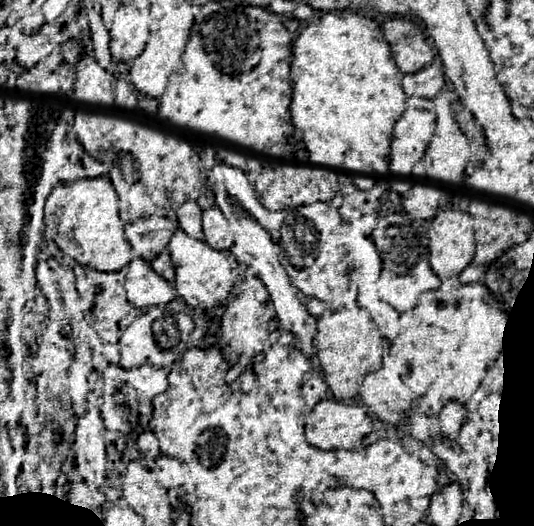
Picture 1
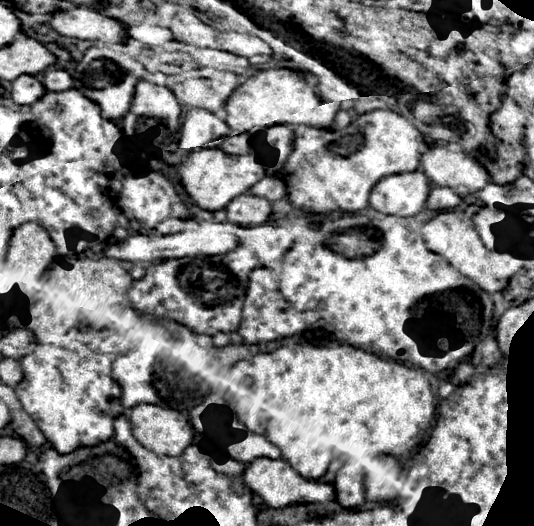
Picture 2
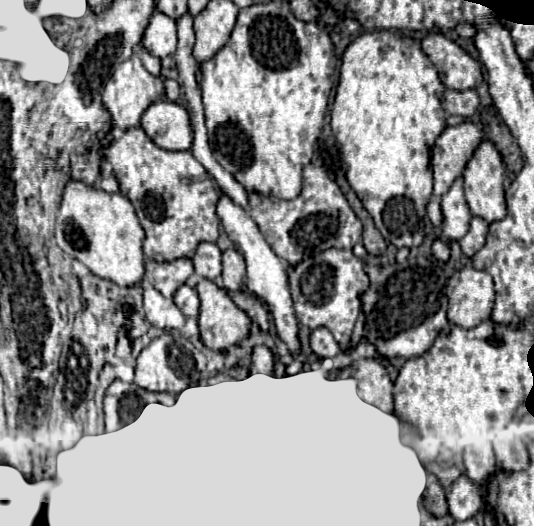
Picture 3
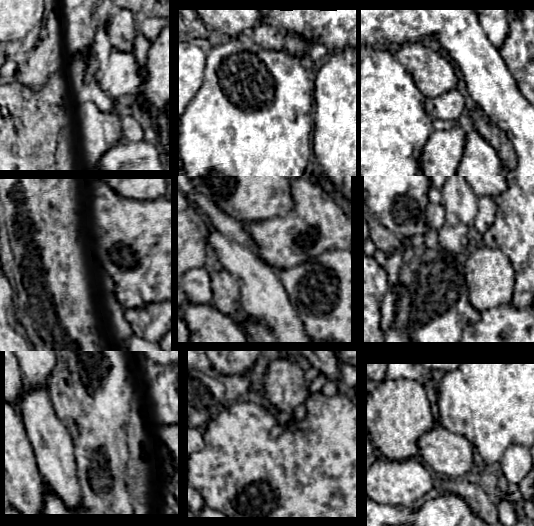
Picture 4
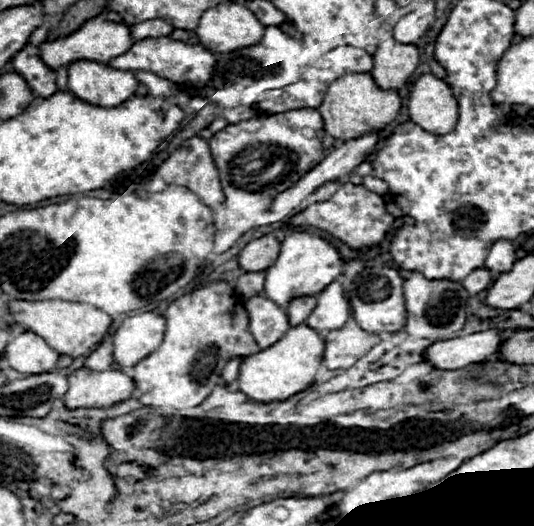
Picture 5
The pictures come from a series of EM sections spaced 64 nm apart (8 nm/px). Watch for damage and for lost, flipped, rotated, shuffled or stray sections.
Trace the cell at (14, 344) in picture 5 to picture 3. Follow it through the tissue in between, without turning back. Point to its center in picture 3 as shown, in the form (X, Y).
(162, 37)

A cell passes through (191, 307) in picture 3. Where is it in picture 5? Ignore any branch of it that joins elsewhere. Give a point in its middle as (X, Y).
(298, 310)

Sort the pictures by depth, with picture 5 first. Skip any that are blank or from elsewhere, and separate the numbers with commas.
5, 2, 1, 4, 3

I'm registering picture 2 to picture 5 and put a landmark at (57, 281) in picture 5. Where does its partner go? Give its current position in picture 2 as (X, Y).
(442, 284)

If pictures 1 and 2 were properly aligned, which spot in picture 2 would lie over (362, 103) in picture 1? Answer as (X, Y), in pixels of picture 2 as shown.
(337, 414)

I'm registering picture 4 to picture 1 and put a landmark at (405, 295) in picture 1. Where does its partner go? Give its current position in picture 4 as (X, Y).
(449, 335)

